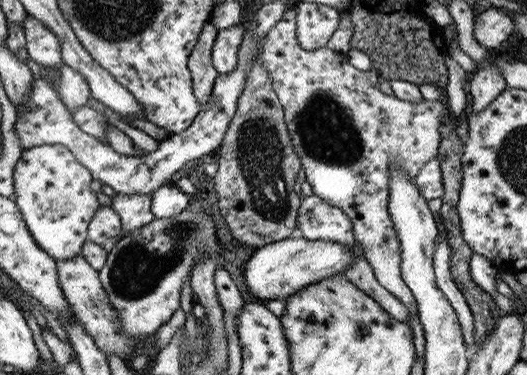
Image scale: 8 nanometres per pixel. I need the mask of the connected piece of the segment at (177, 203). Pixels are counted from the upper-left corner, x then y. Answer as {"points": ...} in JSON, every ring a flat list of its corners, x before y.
{"points":[[170,182,158,186,150,195,150,211,157,219,178,215,191,203,190,196,178,190]]}

